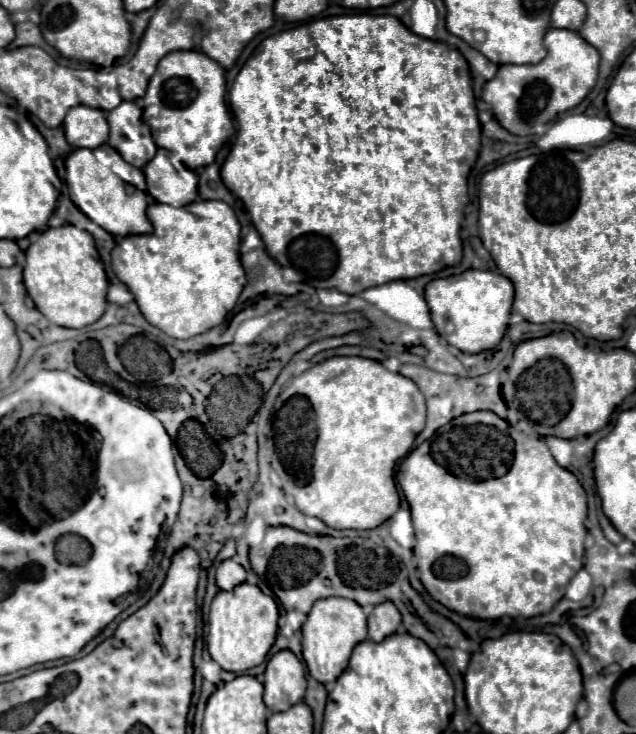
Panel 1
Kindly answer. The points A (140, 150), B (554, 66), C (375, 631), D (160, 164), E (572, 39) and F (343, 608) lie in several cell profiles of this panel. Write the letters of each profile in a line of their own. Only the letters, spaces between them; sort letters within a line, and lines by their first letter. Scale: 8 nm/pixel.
A
B E
C
D
F

